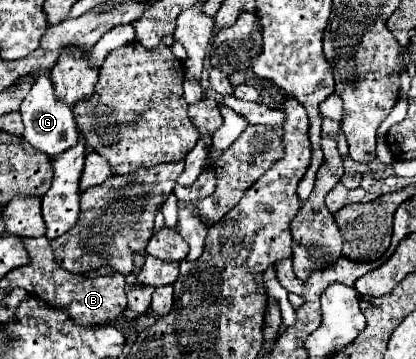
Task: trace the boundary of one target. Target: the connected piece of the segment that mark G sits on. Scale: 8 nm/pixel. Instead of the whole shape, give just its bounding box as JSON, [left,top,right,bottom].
[22,76,80,156]

